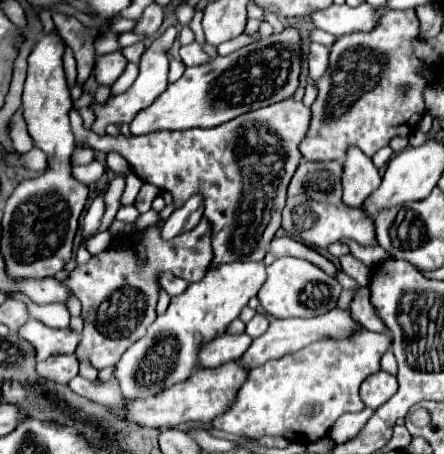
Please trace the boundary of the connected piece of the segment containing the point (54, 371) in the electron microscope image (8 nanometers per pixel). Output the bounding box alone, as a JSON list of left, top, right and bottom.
[37,354,79,384]

